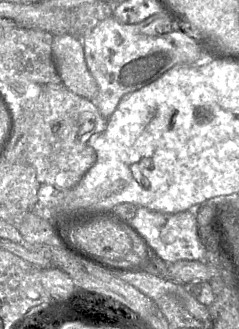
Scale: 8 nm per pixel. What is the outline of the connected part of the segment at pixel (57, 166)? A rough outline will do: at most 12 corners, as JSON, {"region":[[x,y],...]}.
{"region":[[62,83],[23,99],[24,161],[74,187],[107,119]]}

